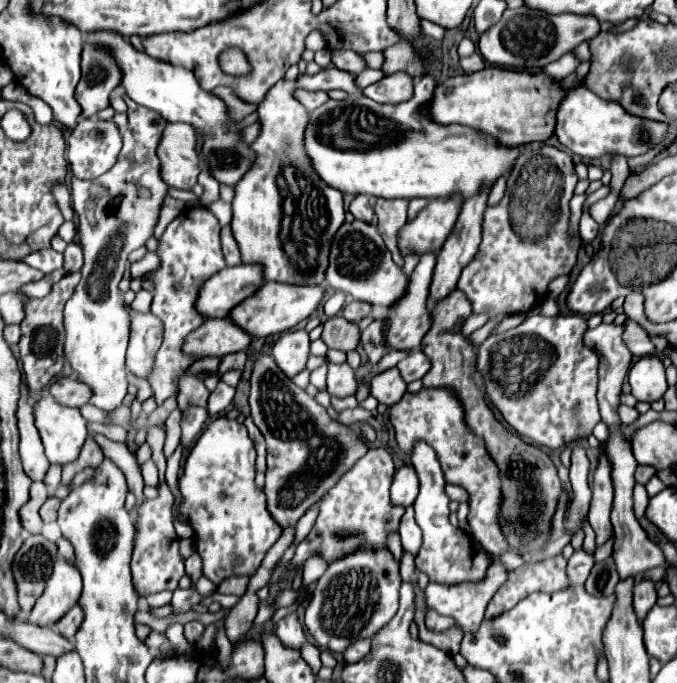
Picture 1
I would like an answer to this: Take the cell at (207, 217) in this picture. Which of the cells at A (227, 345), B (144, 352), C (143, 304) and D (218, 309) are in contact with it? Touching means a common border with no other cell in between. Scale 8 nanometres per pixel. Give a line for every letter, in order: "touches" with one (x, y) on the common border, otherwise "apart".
A: touches (185, 337)
B: touches (160, 341)
C: touches (151, 302)
D: touches (199, 290)

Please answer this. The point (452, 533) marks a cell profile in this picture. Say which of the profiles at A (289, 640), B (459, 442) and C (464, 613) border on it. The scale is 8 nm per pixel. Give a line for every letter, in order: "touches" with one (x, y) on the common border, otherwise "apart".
A: apart
B: touches (435, 453)
C: touches (462, 582)

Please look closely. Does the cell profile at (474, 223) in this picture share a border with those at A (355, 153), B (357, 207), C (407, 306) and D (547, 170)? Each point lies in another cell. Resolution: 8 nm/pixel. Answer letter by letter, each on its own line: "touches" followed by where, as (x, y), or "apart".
A: touches (478, 191)
B: apart
C: touches (430, 283)
D: touches (477, 250)

